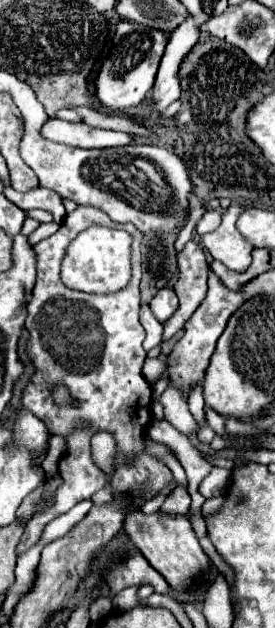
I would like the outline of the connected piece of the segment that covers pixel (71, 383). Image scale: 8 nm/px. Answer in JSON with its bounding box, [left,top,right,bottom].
[18,207,170,555]

